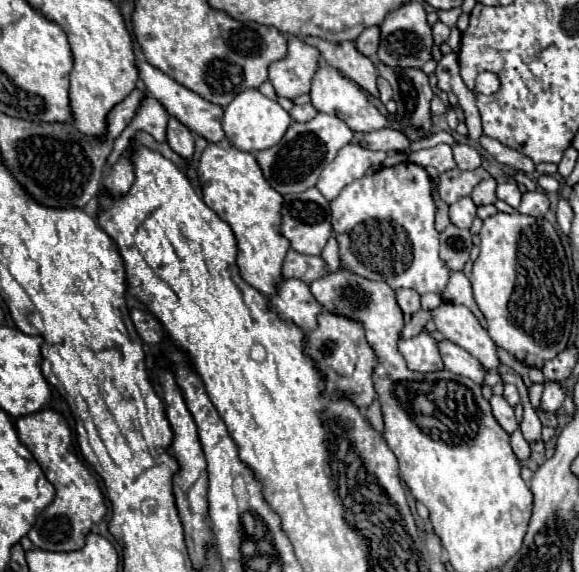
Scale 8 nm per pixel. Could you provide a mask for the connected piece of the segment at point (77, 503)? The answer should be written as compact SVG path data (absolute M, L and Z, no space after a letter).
M42 409L38 413L30 413L16 419L16 431L22 445L26 445L38 465L42 467L48 481L56 487L54 501L42 509L36 517L34 527L28 531L30 541L38 549L46 551L76 551L84 545L86 533L92 529L94 523L98 523L104 513L104 495L100 491L100 485L94 477L94 473L86 467L86 463L76 455L72 441L72 433L68 427L68 421L64 415L52 409Z

